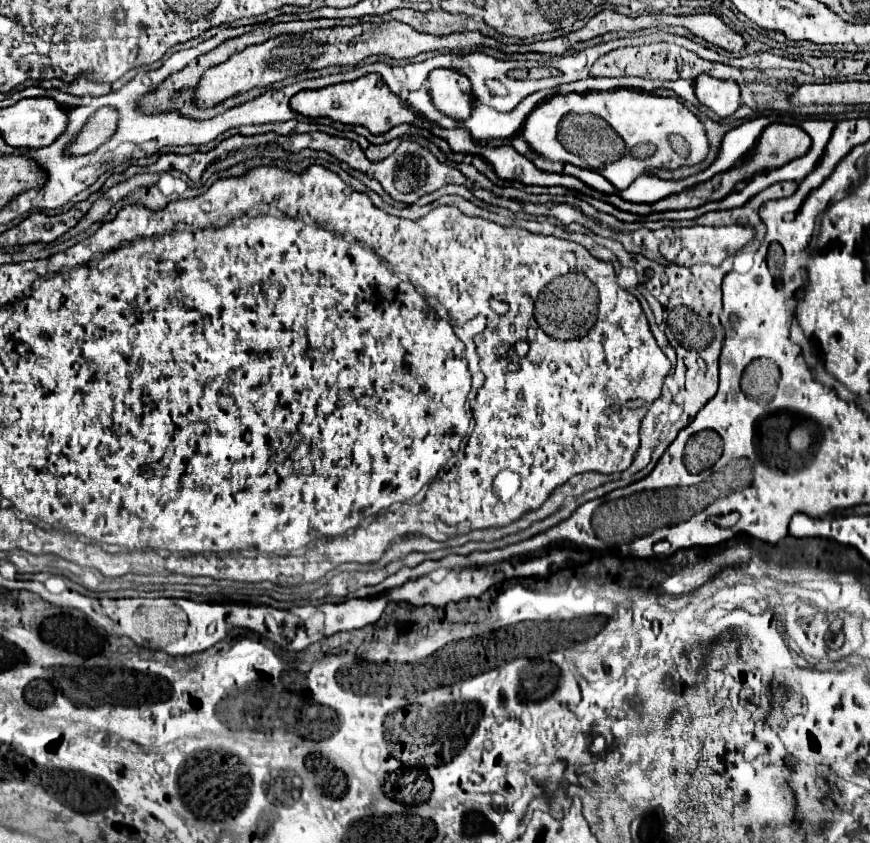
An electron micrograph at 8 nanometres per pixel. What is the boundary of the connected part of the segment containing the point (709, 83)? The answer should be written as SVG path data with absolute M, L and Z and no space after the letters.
M700 74L694 90L698 102L716 112L720 118L732 116L740 106L740 90L734 80L716 80L708 74Z

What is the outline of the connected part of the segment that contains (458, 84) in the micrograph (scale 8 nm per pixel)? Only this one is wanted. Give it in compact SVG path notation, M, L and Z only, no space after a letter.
M432 70L428 76L428 94L432 94L432 104L444 116L466 120L472 112L472 92L468 78L456 70Z

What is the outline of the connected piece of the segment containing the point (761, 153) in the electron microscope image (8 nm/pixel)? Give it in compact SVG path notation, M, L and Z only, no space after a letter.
M772 124L766 126L764 134L760 134L760 142L756 142L756 150L738 166L730 170L730 192L738 182L752 178L758 172L778 168L798 156L804 156L810 148L810 136L790 124Z

